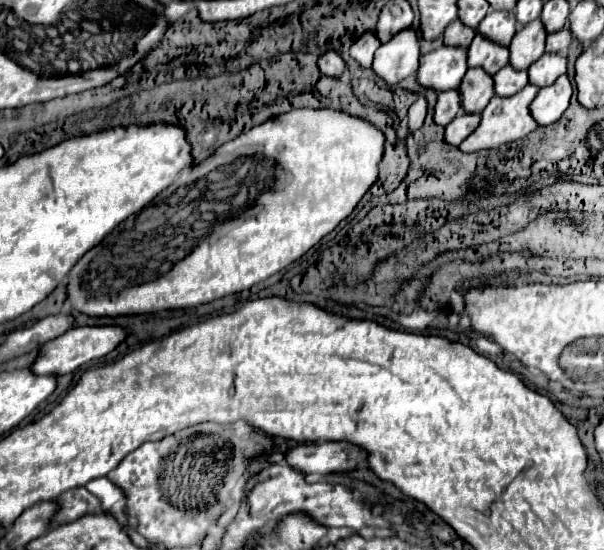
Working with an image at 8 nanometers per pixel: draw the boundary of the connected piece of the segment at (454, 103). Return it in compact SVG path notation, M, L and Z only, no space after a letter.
M441 92L437 96L433 122L439 126L447 126L459 114L459 92Z

